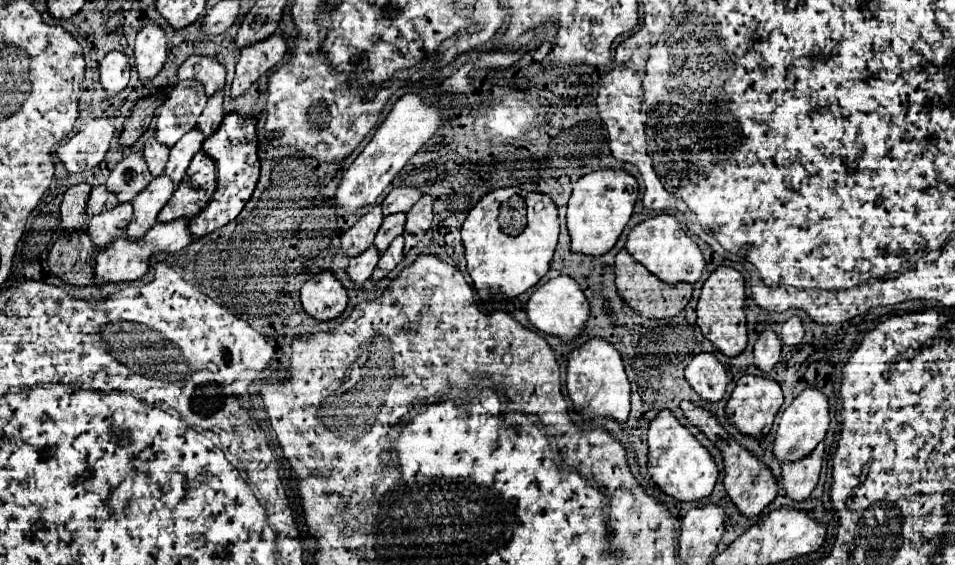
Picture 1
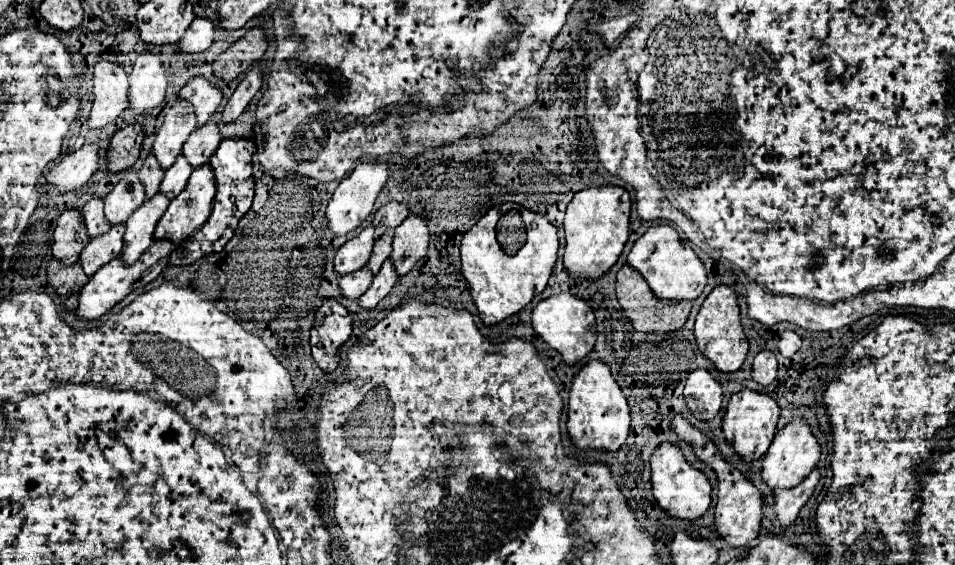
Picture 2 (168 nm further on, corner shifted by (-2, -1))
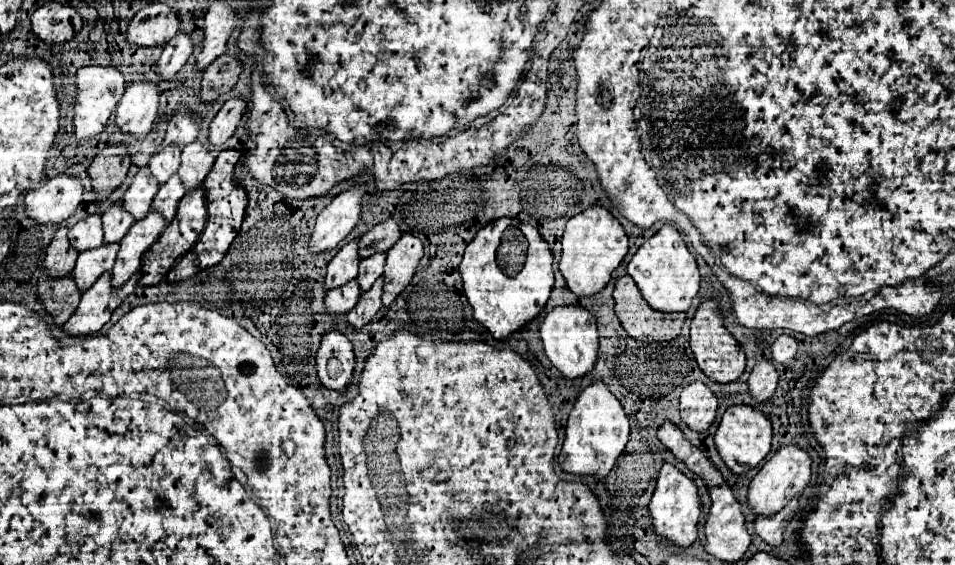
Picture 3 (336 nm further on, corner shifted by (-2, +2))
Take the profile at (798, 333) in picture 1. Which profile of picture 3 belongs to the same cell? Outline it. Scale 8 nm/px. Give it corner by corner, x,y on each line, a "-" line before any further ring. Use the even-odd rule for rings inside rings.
780,335
774,343
772,343
772,359
776,363
786,363
788,359
792,359
796,355
796,339
790,335

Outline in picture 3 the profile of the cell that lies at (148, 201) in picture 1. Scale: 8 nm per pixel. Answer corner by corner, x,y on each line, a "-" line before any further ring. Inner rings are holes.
150,211
142,221
136,221
130,227
126,237
120,241
118,259
110,273
112,287
122,287
140,269
146,249
150,249
150,245
154,245
154,241
158,241
164,227
166,227
166,223
154,211

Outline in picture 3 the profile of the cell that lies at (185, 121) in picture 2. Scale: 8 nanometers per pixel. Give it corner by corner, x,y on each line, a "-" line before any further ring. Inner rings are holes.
168,145
162,153
156,153
150,157
150,171
158,179
160,185
164,185
170,175
178,171
180,165
180,147
178,145

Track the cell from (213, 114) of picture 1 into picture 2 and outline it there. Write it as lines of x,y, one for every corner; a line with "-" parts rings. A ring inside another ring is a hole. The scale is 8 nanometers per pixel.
210,118
204,126
196,128
196,130
188,136
188,140
184,142
184,156
186,156
186,160
188,160
194,168
206,164
208,158
216,152
220,140
222,140
220,130
218,130
214,118

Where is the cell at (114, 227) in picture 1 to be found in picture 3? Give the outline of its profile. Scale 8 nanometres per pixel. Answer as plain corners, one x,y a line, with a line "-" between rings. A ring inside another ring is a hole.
118,243
102,245
98,249
90,249
90,251
78,255
76,267
72,271
72,279
76,281
76,287
80,293
90,289
102,273
112,271
116,253
118,253

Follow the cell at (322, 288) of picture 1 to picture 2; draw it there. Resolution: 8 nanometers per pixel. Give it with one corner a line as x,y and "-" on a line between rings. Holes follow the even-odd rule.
324,298
314,314
312,324
312,356
324,372
332,372
338,366
336,352
352,334
352,318
338,300

